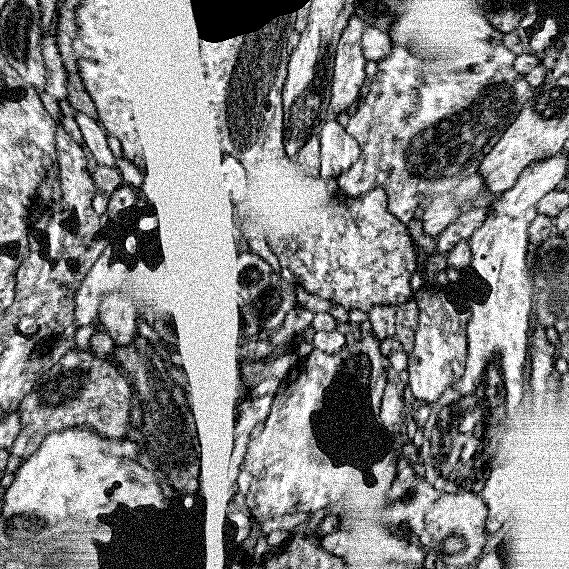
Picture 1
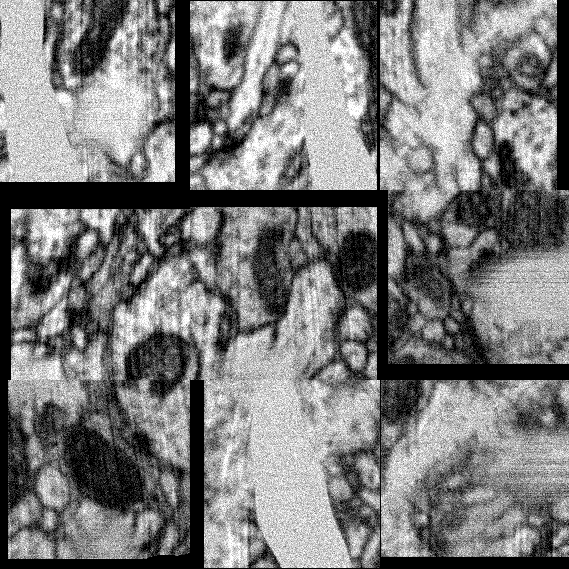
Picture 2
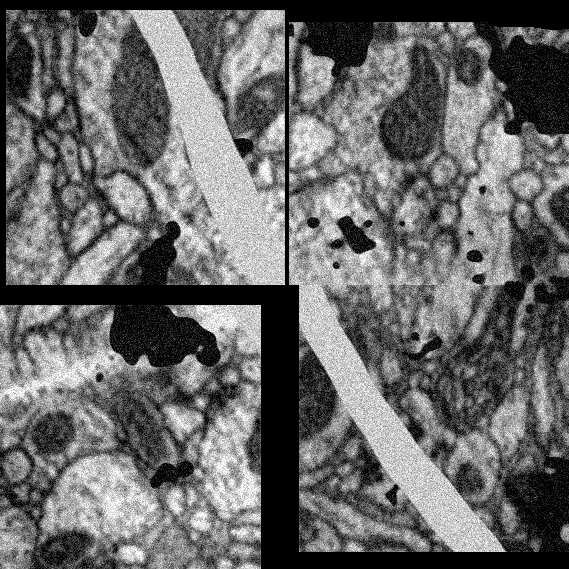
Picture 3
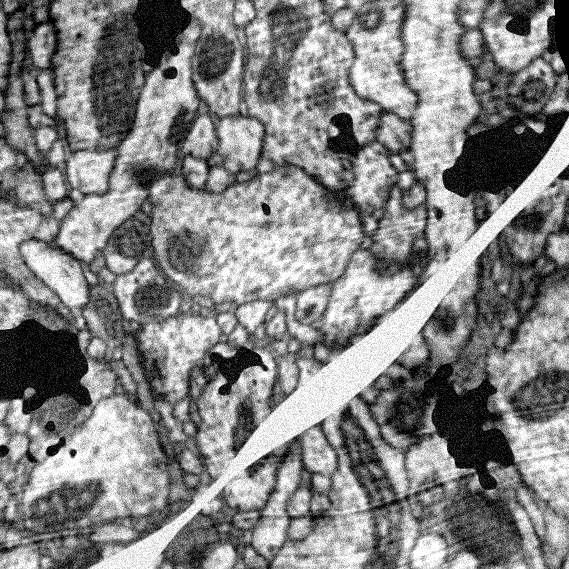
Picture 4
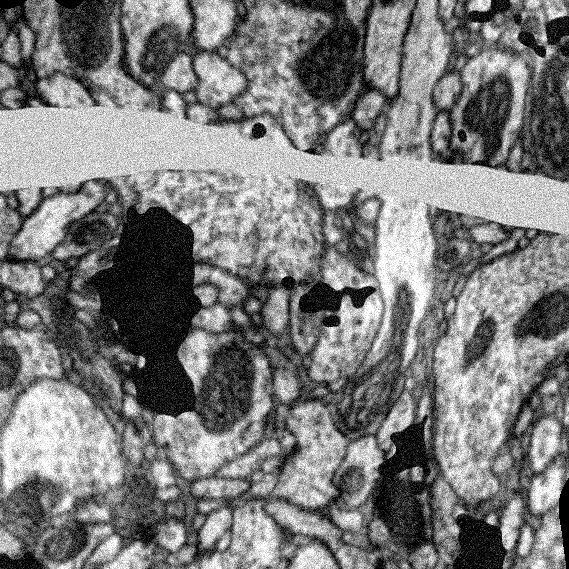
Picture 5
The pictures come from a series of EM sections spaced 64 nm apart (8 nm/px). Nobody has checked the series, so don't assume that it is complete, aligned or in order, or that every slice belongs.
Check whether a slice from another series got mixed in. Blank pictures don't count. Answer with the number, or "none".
none

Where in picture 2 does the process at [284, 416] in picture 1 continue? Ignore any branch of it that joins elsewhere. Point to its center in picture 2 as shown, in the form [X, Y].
[229, 12]

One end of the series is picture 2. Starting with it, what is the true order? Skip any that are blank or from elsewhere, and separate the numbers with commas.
2, 4, 5, 3, 1

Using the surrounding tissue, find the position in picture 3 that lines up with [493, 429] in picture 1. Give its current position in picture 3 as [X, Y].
[495, 375]

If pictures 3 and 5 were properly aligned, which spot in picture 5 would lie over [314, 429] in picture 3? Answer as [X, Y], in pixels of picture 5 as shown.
[233, 420]

